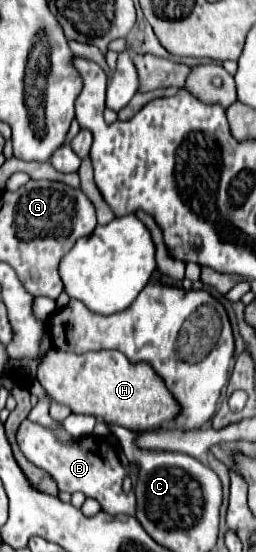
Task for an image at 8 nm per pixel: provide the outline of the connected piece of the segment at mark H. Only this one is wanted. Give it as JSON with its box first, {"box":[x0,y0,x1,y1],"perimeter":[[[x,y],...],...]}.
{"box":[37,350,181,432],"perimeter":[[[49,350],[37,368],[37,380],[55,402],[69,406],[75,414],[91,414],[105,424],[117,424],[133,432],[171,426],[181,414],[181,404],[167,390],[151,364],[133,364],[125,354],[115,350],[85,354]]]}

